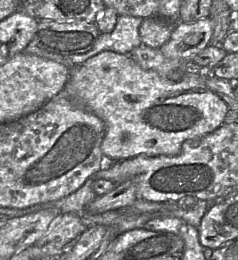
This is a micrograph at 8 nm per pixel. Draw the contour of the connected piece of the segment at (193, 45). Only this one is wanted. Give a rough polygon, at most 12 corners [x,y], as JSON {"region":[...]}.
{"region":[[178,22],[159,49],[188,59],[212,42],[213,22]]}

